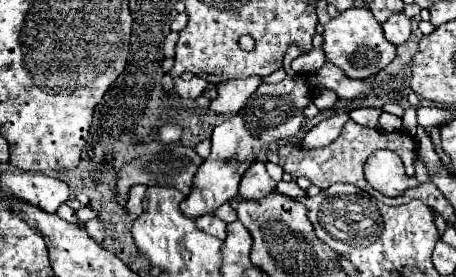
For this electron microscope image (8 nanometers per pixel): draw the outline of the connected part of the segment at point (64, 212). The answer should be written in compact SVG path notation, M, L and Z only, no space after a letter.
M63 203L63 205L57 209L57 215L59 215L63 221L67 221L67 223L75 223L75 225L79 225L81 229L85 229L85 225L77 221L77 217L75 217L75 211L73 211L73 209L71 209L67 203Z

